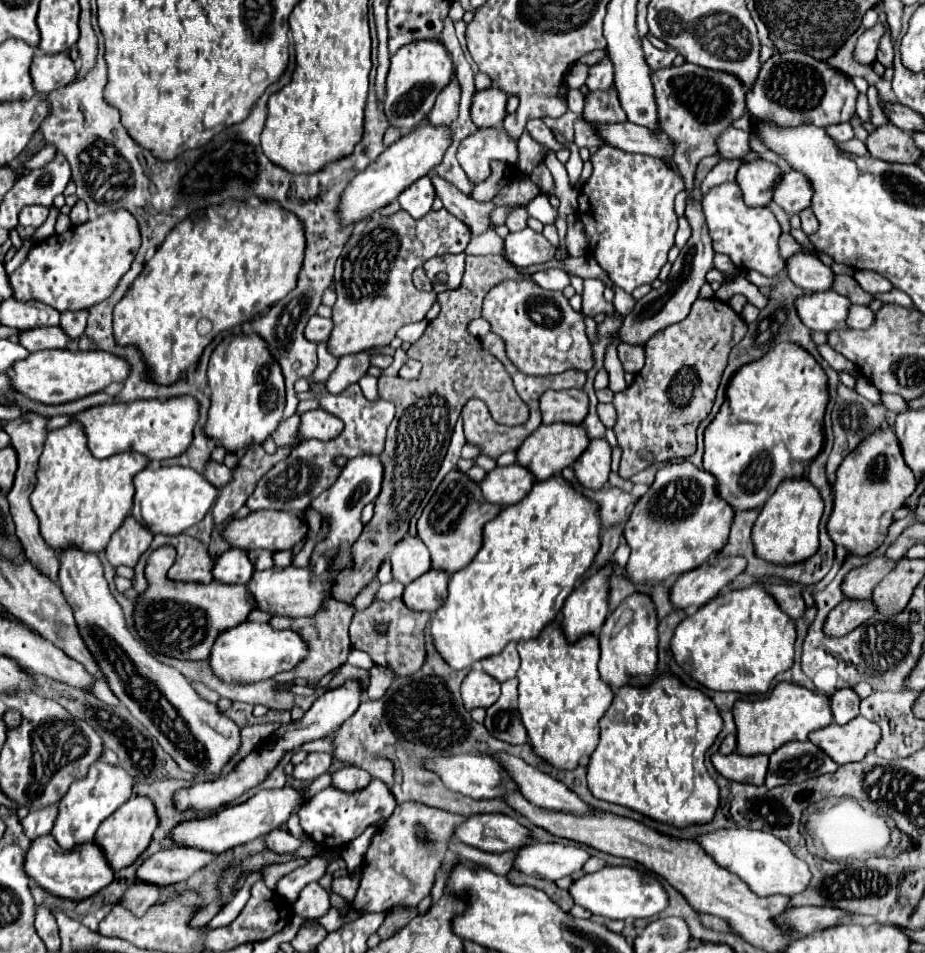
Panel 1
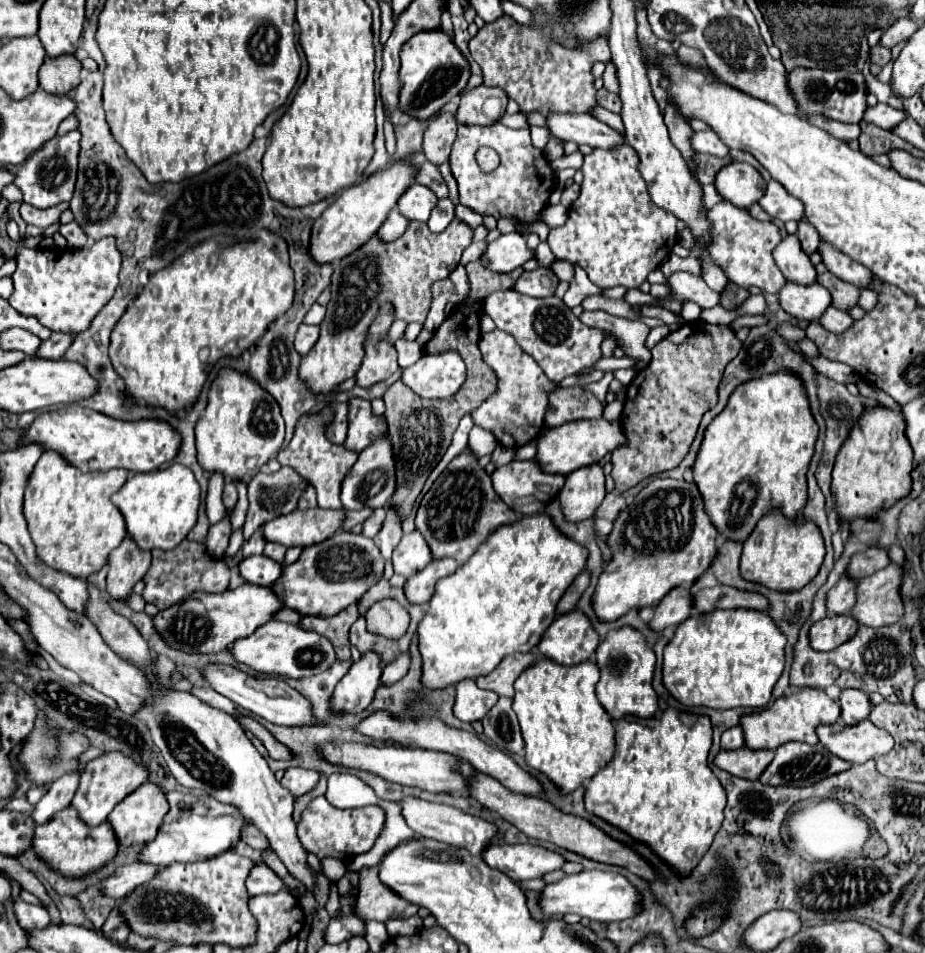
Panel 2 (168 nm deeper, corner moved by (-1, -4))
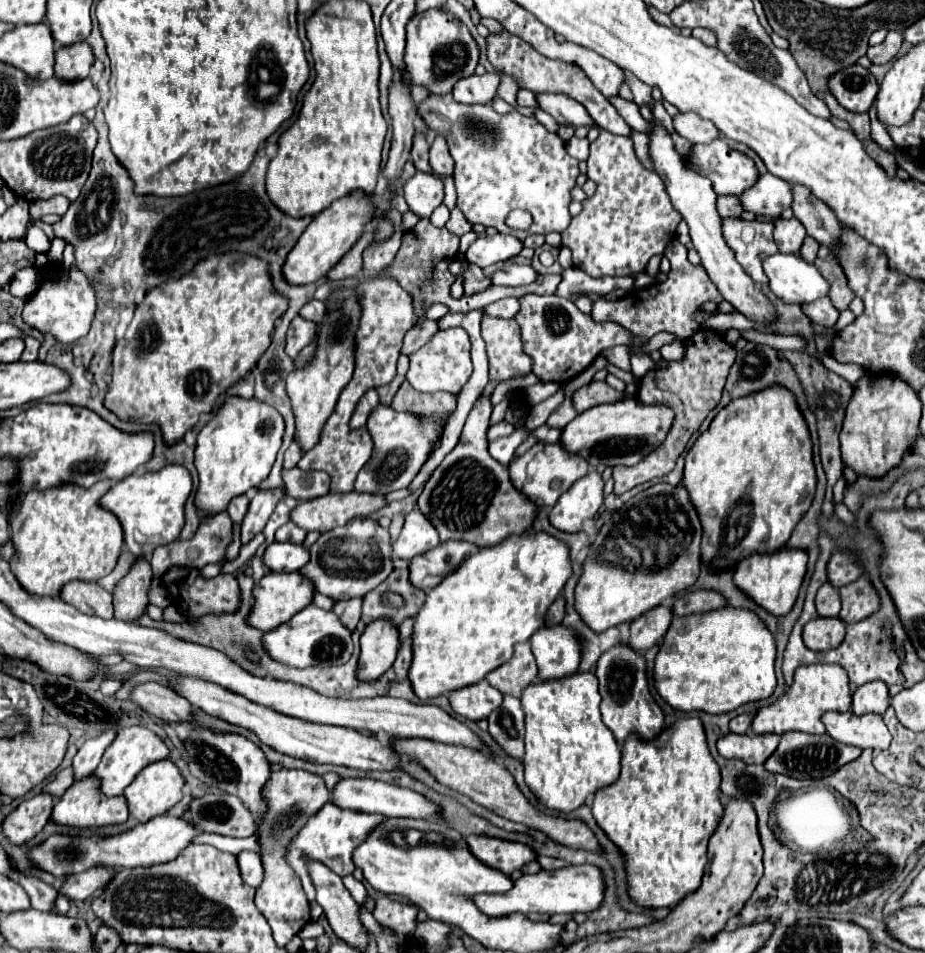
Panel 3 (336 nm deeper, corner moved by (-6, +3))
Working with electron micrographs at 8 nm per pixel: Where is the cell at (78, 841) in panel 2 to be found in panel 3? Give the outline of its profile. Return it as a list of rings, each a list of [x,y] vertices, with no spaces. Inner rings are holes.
[[[94,775],[74,781],[72,787],[68,787],[68,791],[54,805],[54,811],[52,811],[52,821],[60,823],[60,825],[74,825],[74,827],[100,827],[100,825],[124,823],[126,819],[128,819],[126,797],[124,795],[106,797],[100,789],[100,781]]]

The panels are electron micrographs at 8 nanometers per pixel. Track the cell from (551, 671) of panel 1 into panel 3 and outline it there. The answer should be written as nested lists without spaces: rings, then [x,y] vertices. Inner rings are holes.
[[[576,673],[556,681],[538,681],[522,693],[526,713],[524,779],[548,809],[570,813],[588,795],[612,785],[620,775],[620,749],[600,721],[600,693],[594,673]]]

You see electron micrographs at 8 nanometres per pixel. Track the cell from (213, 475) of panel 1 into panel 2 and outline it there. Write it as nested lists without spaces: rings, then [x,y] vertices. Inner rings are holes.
[[[227,480],[225,488],[223,488],[223,504],[227,508],[233,508],[235,502],[237,502],[237,488],[235,488],[235,484],[231,480]]]

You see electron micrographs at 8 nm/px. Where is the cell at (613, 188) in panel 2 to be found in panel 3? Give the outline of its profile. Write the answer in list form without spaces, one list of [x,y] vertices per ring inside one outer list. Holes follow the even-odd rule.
[[[600,131],[598,139],[590,143],[590,157],[588,157],[588,179],[598,183],[594,197],[586,199],[582,205],[582,213],[572,217],[568,229],[562,233],[562,245],[572,251],[572,265],[588,273],[590,277],[622,277],[640,273],[646,269],[648,259],[652,255],[664,253],[666,245],[674,239],[676,227],[682,221],[680,213],[672,207],[670,197],[664,189],[662,179],[644,169],[638,161],[632,141],[628,137],[620,137],[608,131]]]

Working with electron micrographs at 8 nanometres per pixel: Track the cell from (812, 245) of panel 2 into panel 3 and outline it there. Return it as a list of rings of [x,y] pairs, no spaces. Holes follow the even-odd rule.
[[[806,237],[804,243],[802,243],[802,247],[800,247],[800,257],[802,257],[804,261],[808,261],[808,263],[814,263],[814,261],[816,261],[816,253],[818,253],[818,243],[816,243],[816,239]]]

